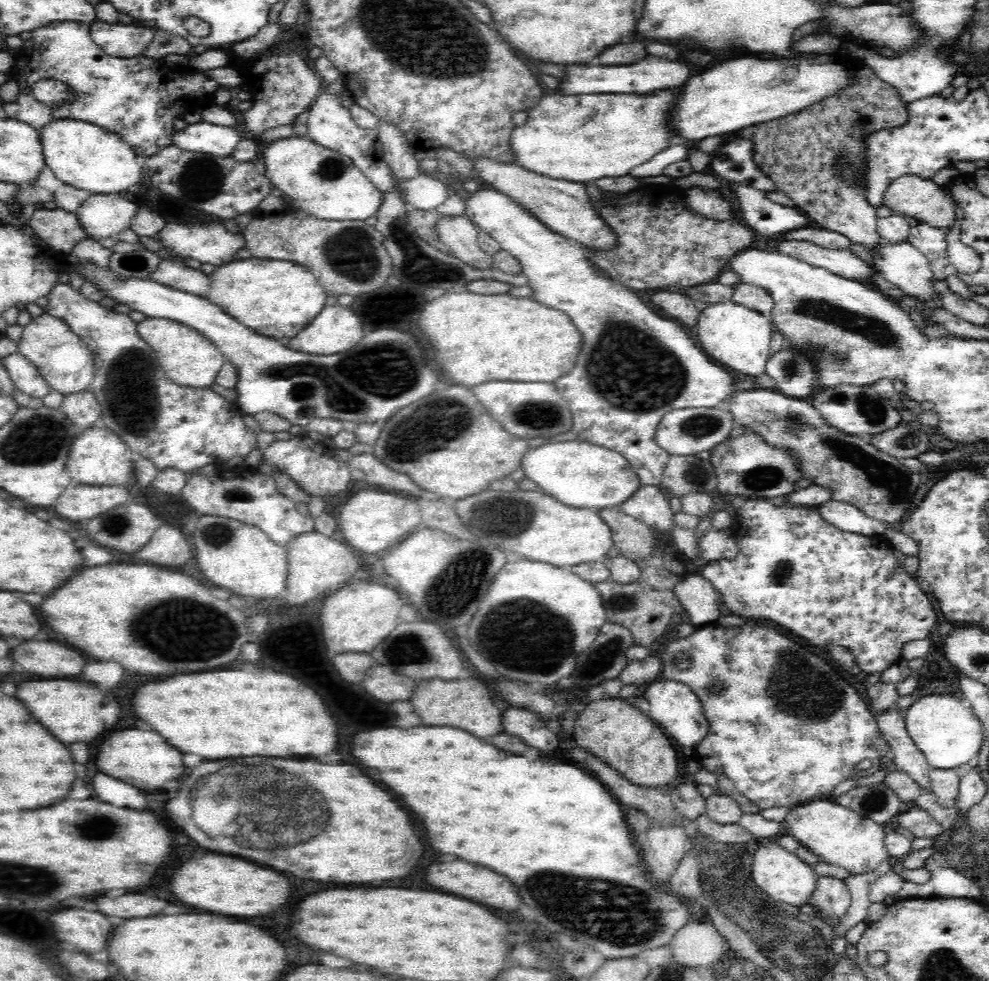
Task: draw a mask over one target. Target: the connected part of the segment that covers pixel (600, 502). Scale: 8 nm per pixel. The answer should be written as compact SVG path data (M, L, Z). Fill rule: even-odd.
M590 441L578 442L541 442L536 448L528 448L522 455L521 469L527 480L532 480L546 494L554 496L566 506L612 506L618 507L641 488L639 476L633 471L629 462L619 452L610 450Z

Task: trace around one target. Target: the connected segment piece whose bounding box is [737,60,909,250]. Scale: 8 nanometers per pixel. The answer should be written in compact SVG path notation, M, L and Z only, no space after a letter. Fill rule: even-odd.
M852 60L852 64L855 70L848 69L848 84L843 89L807 105L800 112L742 128L742 132L738 132L737 136L750 137L754 141L753 159L758 167L796 203L798 210L811 223L846 236L852 244L872 250L883 245L884 241L877 232L877 209L865 195L869 190L868 181L864 180L864 172L868 170L868 136L906 124L909 120L908 104L898 95L897 89L878 78L869 65L856 60Z

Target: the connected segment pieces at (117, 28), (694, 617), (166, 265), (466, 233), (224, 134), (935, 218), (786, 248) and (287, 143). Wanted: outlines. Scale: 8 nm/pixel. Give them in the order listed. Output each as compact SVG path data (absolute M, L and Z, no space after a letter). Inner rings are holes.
M94 20L89 29L92 40L106 54L122 58L134 58L139 55L138 36L152 36L150 27L136 28L136 23L108 24Z
M689 574L676 586L678 600L690 616L690 624L700 627L717 620L724 607L722 595L699 574Z
M183 257L180 260L169 258L162 260L158 270L147 278L170 288L186 291L206 297L210 290L210 279L204 272L186 266Z
M463 214L454 217L439 217L435 222L438 240L451 250L451 254L473 268L488 270L493 267L493 256L486 254L479 245L479 228Z
M202 120L178 130L173 139L174 145L190 152L230 157L242 137L240 138L234 127L215 125Z
M916 175L899 176L896 180L891 180L888 188L883 194L883 206L900 216L916 219L918 224L933 225L934 228L954 228L956 216L956 206L953 200L946 197L940 186L931 179Z
M784 241L778 244L778 251L785 256L792 256L806 261L815 268L824 268L835 276L845 277L847 280L872 285L876 276L875 268L860 259L852 250L832 250L821 248L812 242Z
M290 136L290 138L280 138L268 144L260 153L260 160L265 164L265 177L277 190L284 193L289 198L288 205L314 216L316 220L352 220L365 221L367 218L376 215L383 202L381 193L371 180L353 163L353 160L338 154L328 148L324 148L305 136Z

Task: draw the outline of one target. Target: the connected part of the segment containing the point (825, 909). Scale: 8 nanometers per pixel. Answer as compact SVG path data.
M817 875L816 888L814 888L813 895L810 896L809 904L818 909L818 918L826 922L828 919L839 919L848 912L850 906L850 892L846 887L849 882L834 878L831 876Z

